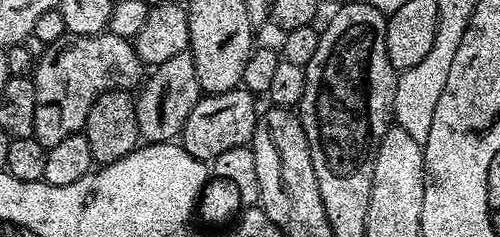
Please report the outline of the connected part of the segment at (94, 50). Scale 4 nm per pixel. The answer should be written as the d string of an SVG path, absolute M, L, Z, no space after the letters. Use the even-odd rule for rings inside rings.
M107 32L90 36L68 34L47 43L43 54L35 59L31 75L36 93L34 137L38 144L47 148L62 144L66 136L81 133L97 96L105 90L131 91L141 81L140 70L142 63L135 45L122 36Z

